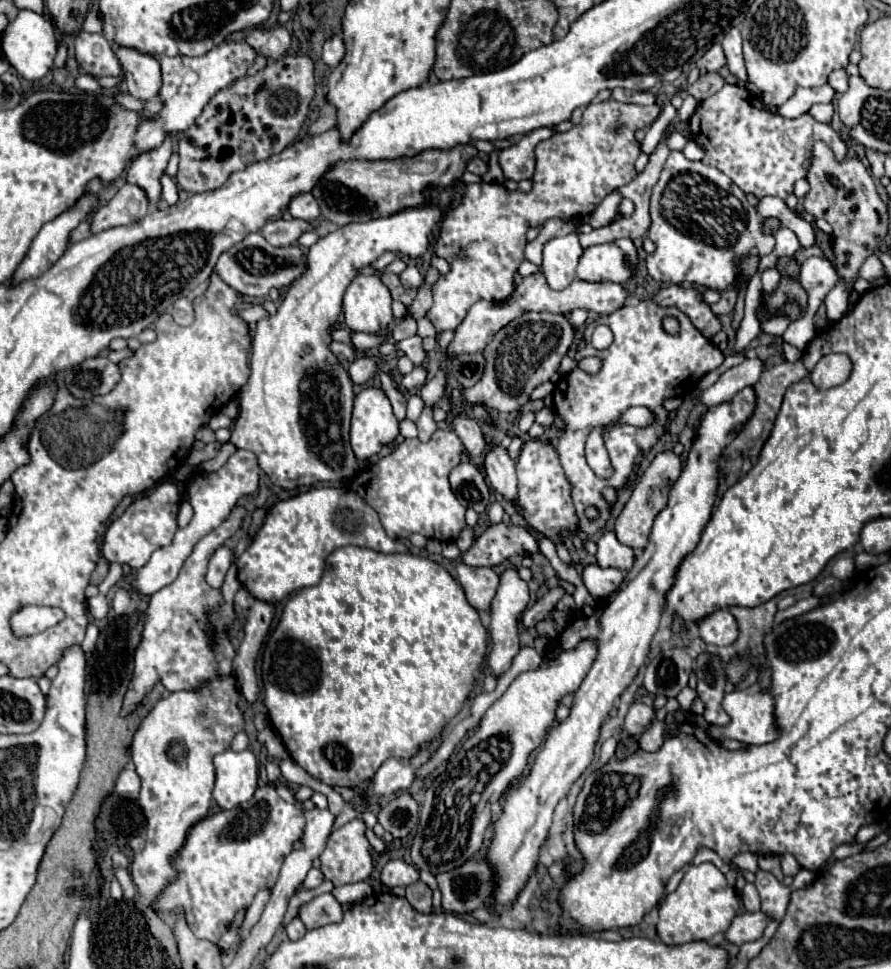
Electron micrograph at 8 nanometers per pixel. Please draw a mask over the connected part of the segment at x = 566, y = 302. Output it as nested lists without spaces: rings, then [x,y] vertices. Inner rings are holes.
[[[538,271],[534,275],[528,275],[524,277],[518,285],[518,289],[514,289],[514,293],[504,299],[504,301],[478,301],[474,307],[470,307],[468,315],[464,317],[464,321],[458,325],[456,333],[454,333],[454,339],[452,343],[448,345],[448,357],[454,359],[458,355],[464,355],[464,353],[476,353],[476,351],[482,351],[490,339],[504,327],[508,325],[512,319],[528,313],[528,311],[550,311],[550,313],[570,313],[572,309],[586,309],[586,311],[596,311],[596,313],[602,313],[602,315],[608,315],[616,309],[620,309],[626,299],[630,297],[628,289],[618,285],[618,283],[612,283],[612,281],[602,281],[602,283],[588,283],[588,281],[582,281],[582,279],[574,279],[566,289],[562,291],[554,291],[548,287],[546,283],[546,277]]]

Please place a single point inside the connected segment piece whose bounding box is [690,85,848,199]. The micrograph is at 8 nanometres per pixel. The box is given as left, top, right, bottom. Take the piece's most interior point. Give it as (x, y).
(763, 153)

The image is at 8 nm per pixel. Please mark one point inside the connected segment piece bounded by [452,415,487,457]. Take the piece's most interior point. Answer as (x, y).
(470, 434)

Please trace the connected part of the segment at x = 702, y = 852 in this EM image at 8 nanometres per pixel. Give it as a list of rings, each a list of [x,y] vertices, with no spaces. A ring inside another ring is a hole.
[[[700,847],[700,849],[698,849],[698,853],[696,853],[696,857],[694,857],[694,863],[696,863],[696,865],[700,865],[700,863],[704,863],[704,861],[714,863],[716,867],[722,867],[722,865],[724,865],[724,863],[722,863],[722,859],[720,859],[712,849],[708,849],[708,847]]]

